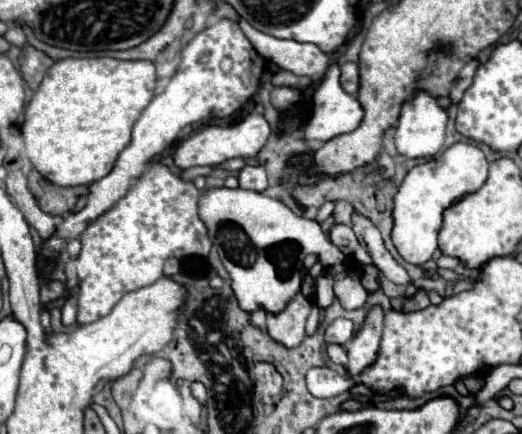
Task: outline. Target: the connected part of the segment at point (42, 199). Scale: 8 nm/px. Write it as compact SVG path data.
M29 173L29 189L35 195L39 207L49 215L65 215L73 211L77 197L87 193L87 187L57 187L45 179L39 179L39 173Z

